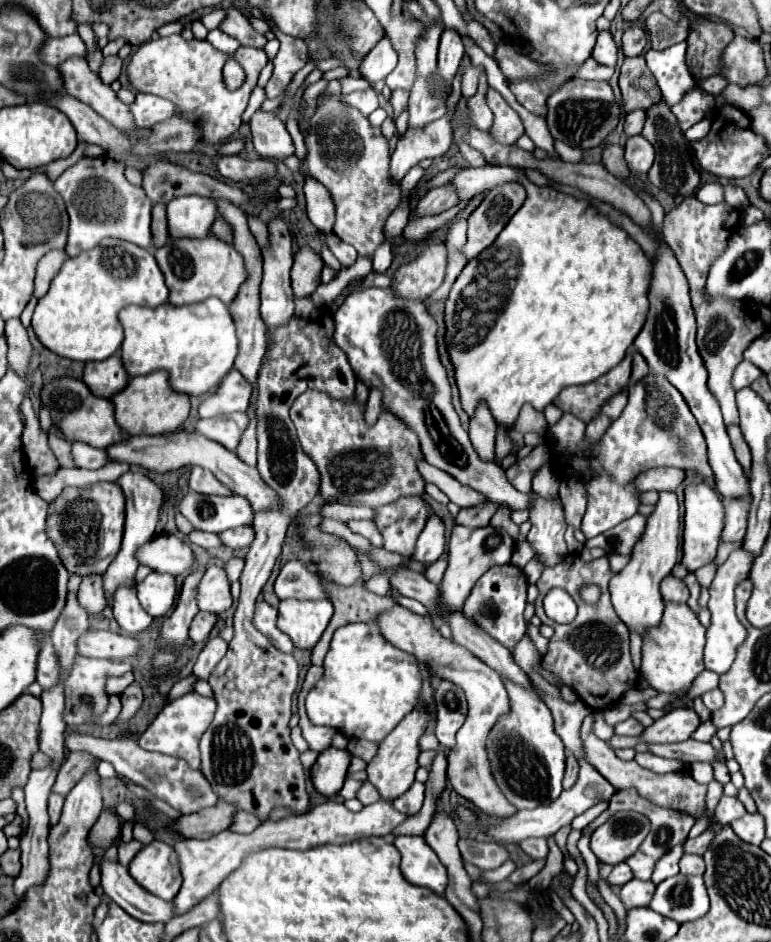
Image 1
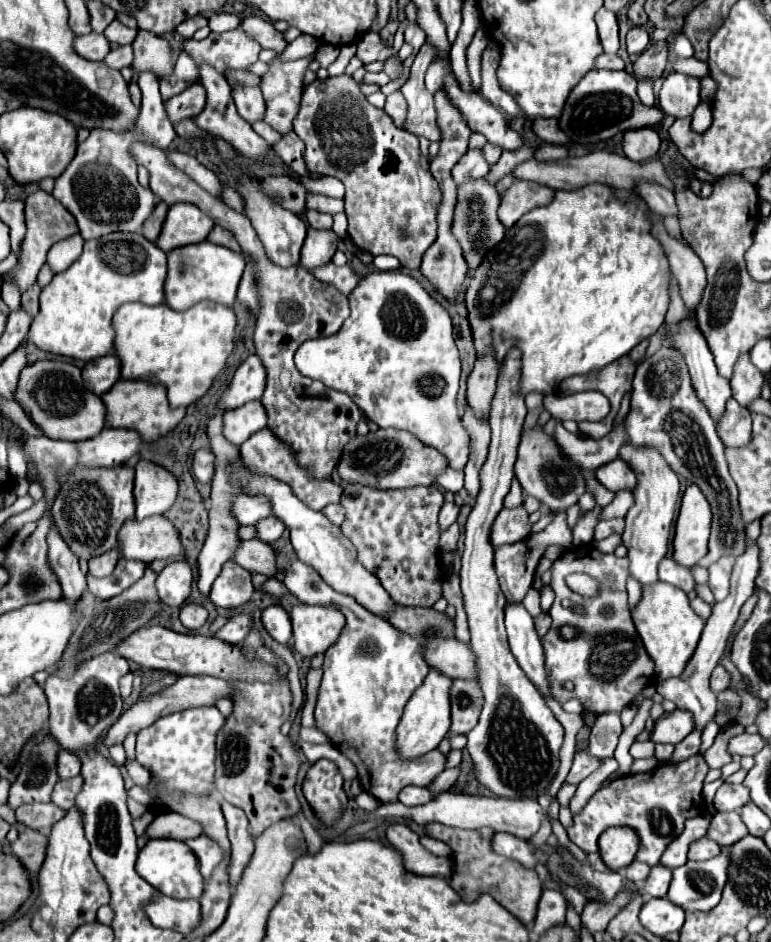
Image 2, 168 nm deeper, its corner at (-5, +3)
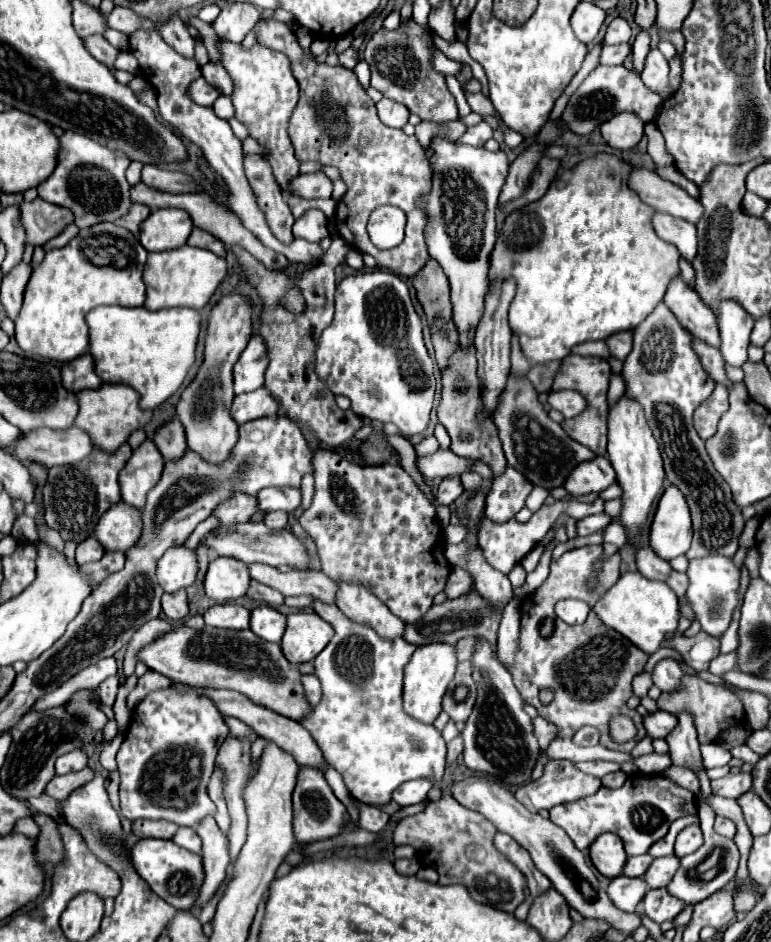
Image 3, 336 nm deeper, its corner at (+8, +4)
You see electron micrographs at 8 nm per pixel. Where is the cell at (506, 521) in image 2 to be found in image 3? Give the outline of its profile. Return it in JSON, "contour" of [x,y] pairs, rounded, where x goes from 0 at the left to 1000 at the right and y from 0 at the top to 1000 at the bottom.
{"contour":[[[659,495],[656,501],[646,505],[646,510],[638,510],[636,522],[630,527],[628,548],[649,556],[667,550],[680,539],[680,531],[687,520],[690,514],[685,514],[685,510],[680,510],[674,501]]]}

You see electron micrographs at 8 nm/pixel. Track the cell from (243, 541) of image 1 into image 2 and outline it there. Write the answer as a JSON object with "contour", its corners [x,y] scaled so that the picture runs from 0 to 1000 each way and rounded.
{"contour":[[[346,549],[341,553],[333,555],[333,566],[336,566],[336,572],[344,574],[344,576],[351,576],[351,574],[359,574],[370,564],[370,555],[362,551],[362,549]]]}

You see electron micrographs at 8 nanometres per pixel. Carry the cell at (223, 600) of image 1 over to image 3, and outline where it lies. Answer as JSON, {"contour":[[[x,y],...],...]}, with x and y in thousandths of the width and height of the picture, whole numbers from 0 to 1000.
{"contour":[[[278,592],[270,599],[265,614],[265,628],[280,641],[309,637],[319,631],[324,620],[322,603],[306,592]]]}

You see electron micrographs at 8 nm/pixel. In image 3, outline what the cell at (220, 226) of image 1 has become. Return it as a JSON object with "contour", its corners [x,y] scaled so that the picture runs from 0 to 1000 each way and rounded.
{"contour":[[[252,242],[246,253],[244,253],[244,259],[249,261],[257,261],[257,263],[270,263],[272,268],[278,268],[280,272],[293,272],[293,261],[288,255],[283,255],[280,251],[275,251],[272,246],[267,244],[259,244],[259,242]]]}

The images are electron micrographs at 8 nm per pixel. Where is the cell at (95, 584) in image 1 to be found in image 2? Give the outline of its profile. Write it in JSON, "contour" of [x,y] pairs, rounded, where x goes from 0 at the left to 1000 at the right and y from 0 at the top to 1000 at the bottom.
{"contour":[[[144,583],[144,587],[126,589],[115,596],[115,608],[121,608],[123,613],[136,613],[136,610],[147,608],[152,596],[154,596],[154,585]]]}

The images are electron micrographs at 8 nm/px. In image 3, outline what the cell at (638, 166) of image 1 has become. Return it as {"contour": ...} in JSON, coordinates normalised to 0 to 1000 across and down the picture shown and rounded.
{"contour":[[[804,121],[778,134],[783,149],[799,159],[822,157],[835,144],[835,130],[822,121]]]}

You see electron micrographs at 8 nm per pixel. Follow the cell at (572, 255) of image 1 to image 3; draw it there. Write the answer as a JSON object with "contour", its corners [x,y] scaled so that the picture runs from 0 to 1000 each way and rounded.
{"contour":[[[776,163],[776,166],[768,166],[768,168],[760,168],[755,170],[750,176],[744,176],[742,180],[737,180],[734,185],[724,187],[711,204],[690,214],[690,217],[682,217],[680,221],[674,223],[667,223],[659,231],[656,231],[656,238],[646,244],[646,255],[643,255],[643,261],[636,270],[636,289],[633,289],[633,304],[638,304],[638,299],[654,299],[659,295],[667,295],[669,299],[669,314],[664,318],[664,325],[661,325],[661,331],[659,331],[659,342],[661,342],[661,348],[667,348],[667,355],[672,357],[674,361],[674,369],[677,369],[677,376],[687,382],[690,389],[698,389],[698,386],[711,386],[711,384],[726,384],[732,382],[739,372],[747,367],[747,365],[755,365],[755,363],[763,363],[763,361],[786,361],[789,357],[799,355],[799,352],[809,352],[809,350],[822,350],[848,327],[853,321],[859,321],[861,312],[864,312],[864,306],[869,301],[869,297],[877,293],[877,289],[882,289],[879,285],[879,265],[877,261],[861,257],[859,253],[851,251],[848,242],[846,242],[846,227],[848,223],[835,217],[825,204],[820,204],[812,195],[815,191],[815,178],[817,174],[807,172],[804,168],[794,166],[794,163]]]}

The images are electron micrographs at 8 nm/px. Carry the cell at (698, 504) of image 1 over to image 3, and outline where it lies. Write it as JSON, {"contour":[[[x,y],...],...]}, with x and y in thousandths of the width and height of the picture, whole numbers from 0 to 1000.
{"contour":[[[866,516],[853,533],[846,552],[843,580],[859,594],[872,594],[892,586],[895,573],[895,539],[887,531],[887,524],[877,516]]]}

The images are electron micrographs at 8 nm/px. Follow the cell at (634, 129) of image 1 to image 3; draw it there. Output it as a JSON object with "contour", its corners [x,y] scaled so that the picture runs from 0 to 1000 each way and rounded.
{"contour":[[[830,32],[830,36],[822,42],[822,51],[820,51],[820,76],[830,79],[835,72],[835,62],[843,55],[843,36],[838,32]]]}

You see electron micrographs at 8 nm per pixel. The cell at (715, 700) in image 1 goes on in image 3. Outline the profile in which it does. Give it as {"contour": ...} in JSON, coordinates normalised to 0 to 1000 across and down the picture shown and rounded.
{"contour":[[[955,692],[942,694],[942,696],[939,696],[939,694],[934,694],[934,696],[929,696],[929,699],[921,703],[918,713],[929,715],[929,718],[936,718],[936,715],[942,715],[942,713],[952,711],[952,707],[955,707]]]}

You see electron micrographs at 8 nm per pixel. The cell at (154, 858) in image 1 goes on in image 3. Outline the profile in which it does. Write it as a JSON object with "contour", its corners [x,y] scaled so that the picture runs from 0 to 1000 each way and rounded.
{"contour":[[[179,892],[169,902],[171,919],[182,928],[184,934],[192,936],[197,947],[202,947],[210,955],[215,955],[220,962],[231,966],[246,966],[259,938],[265,934],[262,926],[262,911],[257,907],[249,907],[246,902],[239,902],[228,898],[223,892]]]}

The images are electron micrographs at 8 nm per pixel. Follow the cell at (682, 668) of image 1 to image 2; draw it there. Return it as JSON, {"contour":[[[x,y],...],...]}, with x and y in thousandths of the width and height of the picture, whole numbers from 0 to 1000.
{"contour":[[[857,617],[837,621],[829,640],[818,644],[818,657],[824,661],[829,676],[834,678],[842,697],[850,702],[850,714],[855,717],[855,721],[860,723],[883,717],[914,666],[914,659],[909,659],[909,655],[896,646],[894,634],[883,625],[863,621]]]}

